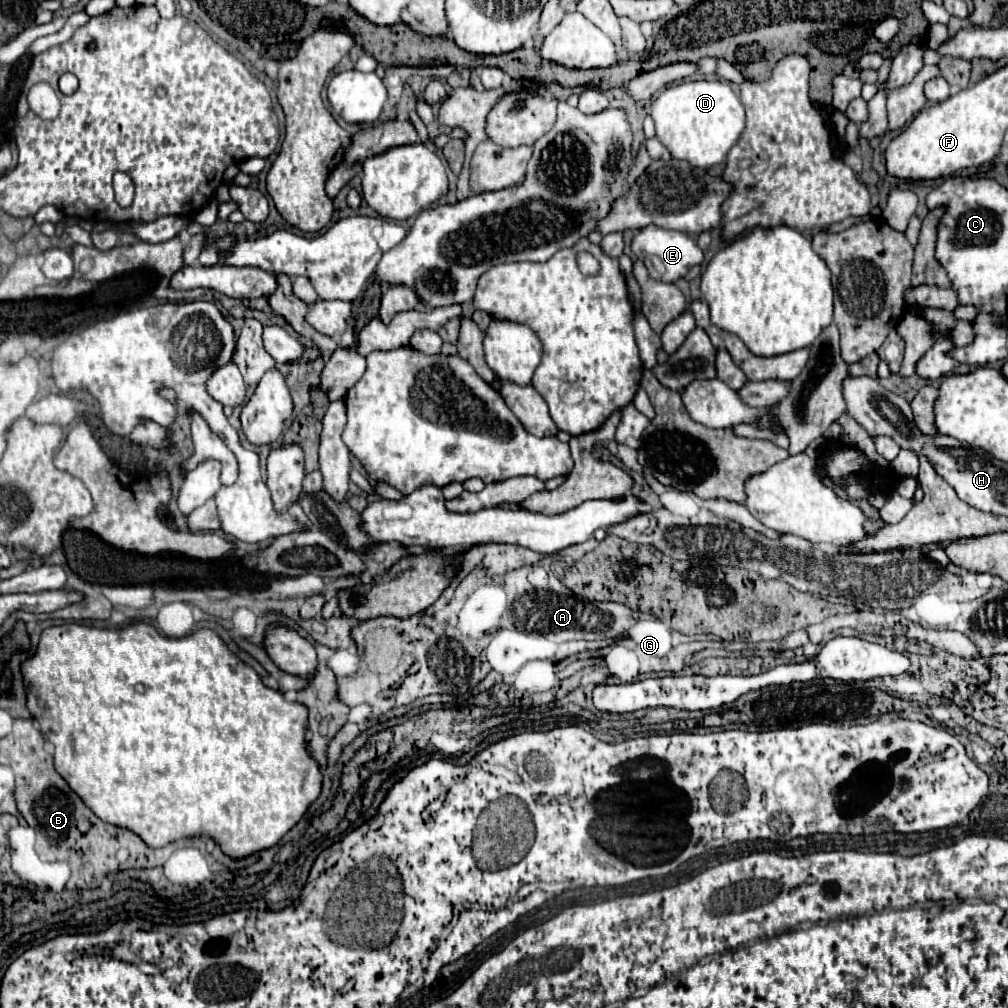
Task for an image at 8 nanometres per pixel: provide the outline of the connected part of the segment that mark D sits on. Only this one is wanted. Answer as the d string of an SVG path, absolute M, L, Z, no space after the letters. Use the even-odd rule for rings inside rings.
M685 81L671 85L651 103L651 117L655 121L657 139L671 155L701 169L723 163L745 125L745 109L725 81Z

